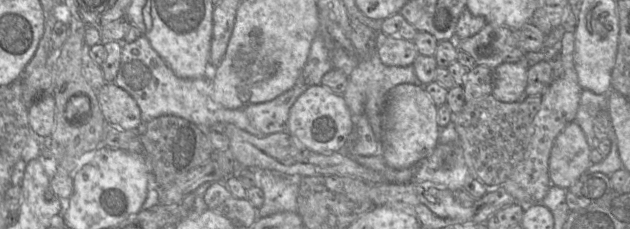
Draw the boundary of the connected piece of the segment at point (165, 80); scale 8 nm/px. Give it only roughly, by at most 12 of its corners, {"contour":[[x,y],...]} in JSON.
{"contour":[[145,36],[122,44],[113,83],[143,123],[174,115],[205,135],[244,109],[212,100],[213,80],[177,77]]}

